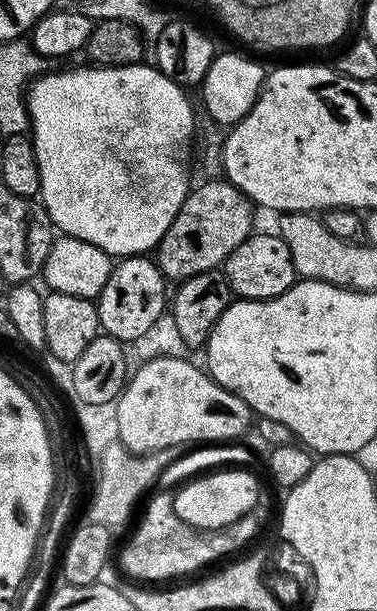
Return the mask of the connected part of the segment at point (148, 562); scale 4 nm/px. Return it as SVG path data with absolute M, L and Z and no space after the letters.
M152 494L146 500L148 501L147 508L144 509L143 516L140 517L139 524L136 525L135 532L131 535L131 540L124 545L123 552L119 555L124 569L135 578L132 579L135 581L143 581L139 579L175 579L178 575L194 576L207 569L202 569L202 567L207 567L210 563L215 562L218 564L242 552L244 550L242 547L246 543L253 542L258 537L259 530L267 523L266 502L260 501L237 521L219 527L215 531L205 531L198 527L190 527L188 523L181 521L181 517L177 517L175 500L170 494L154 495Z

